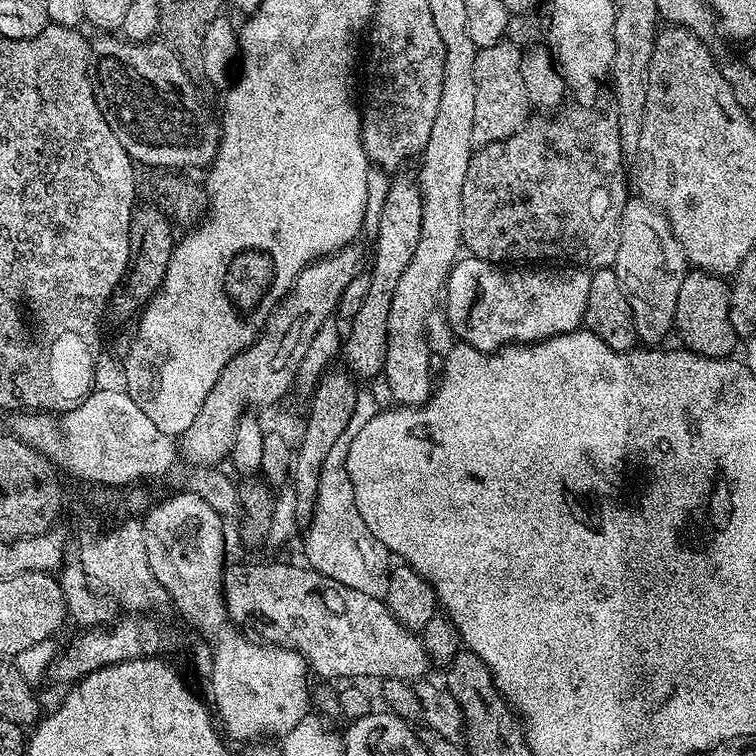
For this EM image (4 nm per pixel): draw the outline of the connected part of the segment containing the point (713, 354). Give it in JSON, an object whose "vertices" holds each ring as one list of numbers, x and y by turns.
{"vertices":[[692,270,687,273,678,289,675,331,680,331,680,340,685,349,697,356,709,356,711,360,731,357,738,343,734,326,730,322,729,285,711,272]]}

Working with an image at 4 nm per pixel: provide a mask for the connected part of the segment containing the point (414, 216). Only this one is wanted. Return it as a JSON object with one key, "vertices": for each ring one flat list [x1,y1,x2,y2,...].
{"vertices":[[389,183,386,194,386,206,382,208,382,223,378,226,378,234,374,237,376,244,376,261,372,264,369,277,369,290,362,300,358,314,350,322,348,334,342,340,342,359,347,371,357,381,363,382,371,376,379,377,384,370,386,346,388,345,388,315,390,302,394,298,394,286,398,286,398,278,402,278,402,270,410,266,410,258,418,246,418,238,422,230,422,198,419,183]]}

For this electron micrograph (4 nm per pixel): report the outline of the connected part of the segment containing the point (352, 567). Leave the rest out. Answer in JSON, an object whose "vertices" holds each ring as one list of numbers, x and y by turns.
{"vertices":[[347,439,334,442,322,466,316,509,306,524,308,537,304,540,304,548,308,551,307,563,326,578,348,586,350,590,384,598,388,594,390,553,373,538,366,522,362,522,358,514,358,506,354,502,354,486,350,486,344,469,347,453]]}

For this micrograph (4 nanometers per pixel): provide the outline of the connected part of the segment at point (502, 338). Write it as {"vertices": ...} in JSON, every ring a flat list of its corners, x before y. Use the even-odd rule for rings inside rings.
{"vertices":[[468,254,457,259,450,270,442,293,442,308,448,311,448,324,460,335,459,339,471,348,477,348,479,352,498,352,513,344,539,344,542,340,577,331,583,325,591,277,580,276,580,272,567,272,556,276,506,274,486,261]]}

